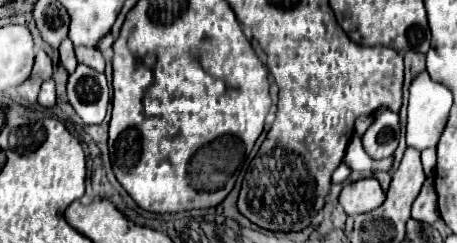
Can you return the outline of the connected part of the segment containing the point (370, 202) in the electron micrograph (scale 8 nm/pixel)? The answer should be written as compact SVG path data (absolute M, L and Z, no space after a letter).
M360 178L352 184L346 184L340 192L340 206L348 216L360 214L360 212L370 212L378 208L384 202L384 192L378 184L376 178Z

